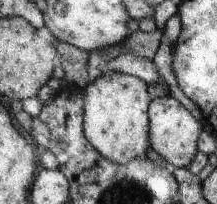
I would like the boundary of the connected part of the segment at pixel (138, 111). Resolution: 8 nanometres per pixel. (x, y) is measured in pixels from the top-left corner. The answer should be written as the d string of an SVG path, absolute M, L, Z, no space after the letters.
M109 71L92 80L86 89L84 135L93 148L118 165L127 164L133 159L143 159L139 157L148 158L148 108L151 98L147 92L147 84L141 82L140 77Z

